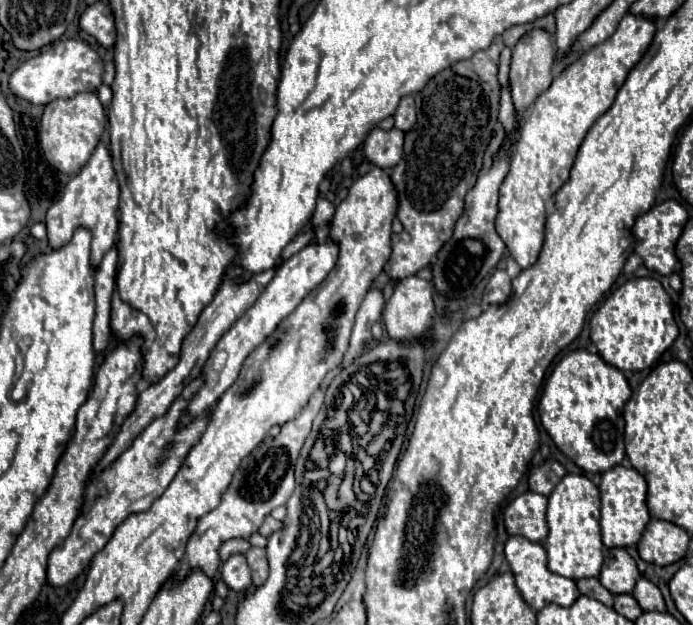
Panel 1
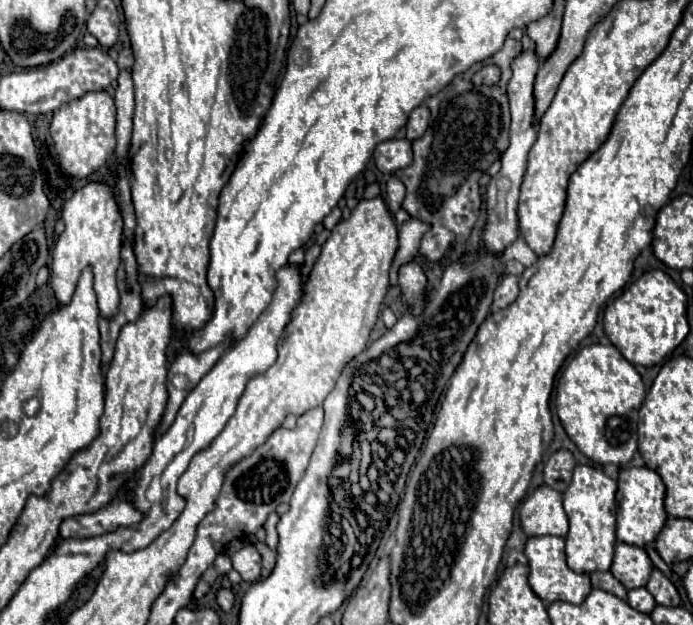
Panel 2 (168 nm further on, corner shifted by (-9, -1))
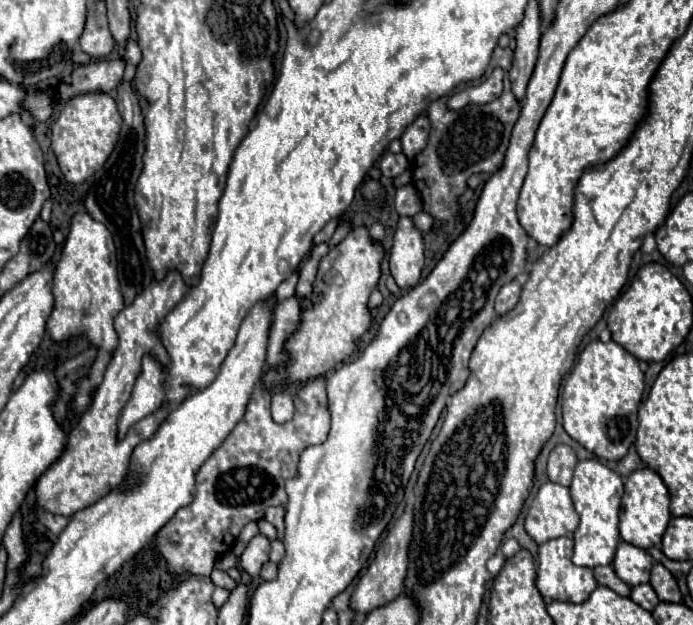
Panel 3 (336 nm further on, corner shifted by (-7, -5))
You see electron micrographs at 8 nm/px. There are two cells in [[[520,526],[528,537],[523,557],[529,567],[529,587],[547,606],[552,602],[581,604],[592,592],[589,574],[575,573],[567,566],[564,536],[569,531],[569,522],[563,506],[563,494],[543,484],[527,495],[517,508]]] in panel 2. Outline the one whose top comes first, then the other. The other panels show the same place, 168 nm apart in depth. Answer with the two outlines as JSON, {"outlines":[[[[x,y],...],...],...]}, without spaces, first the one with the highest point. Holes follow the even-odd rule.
{"outlines":[[[[543,484],[527,495],[517,508],[520,526],[527,537],[564,537],[569,522],[563,506],[563,494]]],[[[549,535],[528,537],[522,556],[527,556],[524,560],[529,567],[529,587],[547,606],[555,601],[578,605],[592,592],[589,574],[575,573],[567,566],[564,537]]]]}

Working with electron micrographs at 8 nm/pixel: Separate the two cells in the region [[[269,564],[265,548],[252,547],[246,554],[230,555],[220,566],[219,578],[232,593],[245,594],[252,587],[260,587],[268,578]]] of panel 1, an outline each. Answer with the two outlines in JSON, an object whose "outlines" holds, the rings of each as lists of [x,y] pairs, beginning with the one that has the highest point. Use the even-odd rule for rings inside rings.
{"outlines":[[[[250,546],[245,556],[251,570],[253,587],[260,587],[261,584],[265,583],[265,579],[268,578],[269,574],[265,548]]],[[[245,554],[230,555],[220,566],[219,578],[226,583],[232,593],[245,594],[252,589],[251,570]]]]}

